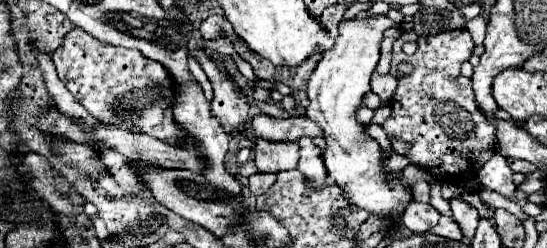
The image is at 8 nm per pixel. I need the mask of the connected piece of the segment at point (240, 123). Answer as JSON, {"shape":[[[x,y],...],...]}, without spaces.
{"shape":[[[194,50],[194,58],[200,62],[202,70],[206,72],[208,80],[212,82],[214,88],[214,98],[212,98],[212,116],[220,122],[220,126],[224,128],[224,132],[228,132],[230,136],[236,136],[242,132],[242,128],[248,122],[248,104],[246,100],[238,98],[234,84],[226,78],[226,74],[222,74],[212,58],[208,58],[204,54],[204,50]]]}

